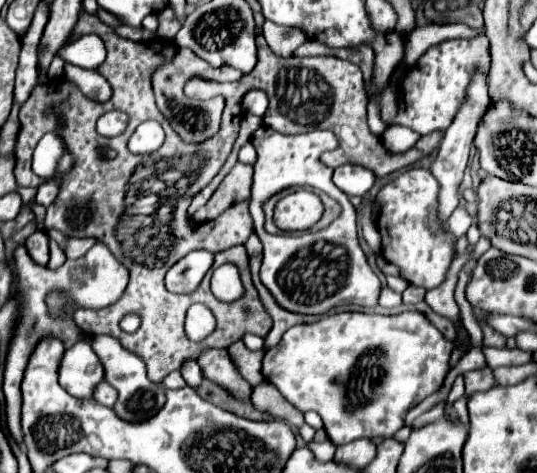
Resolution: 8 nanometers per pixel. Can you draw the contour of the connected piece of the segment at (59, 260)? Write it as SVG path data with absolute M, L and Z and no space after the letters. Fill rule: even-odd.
M48 237L48 241L50 241L50 267L52 269L56 269L56 267L60 267L64 261L66 261L66 255L64 255L64 251L60 249L60 245L54 241L54 239L50 239Z

